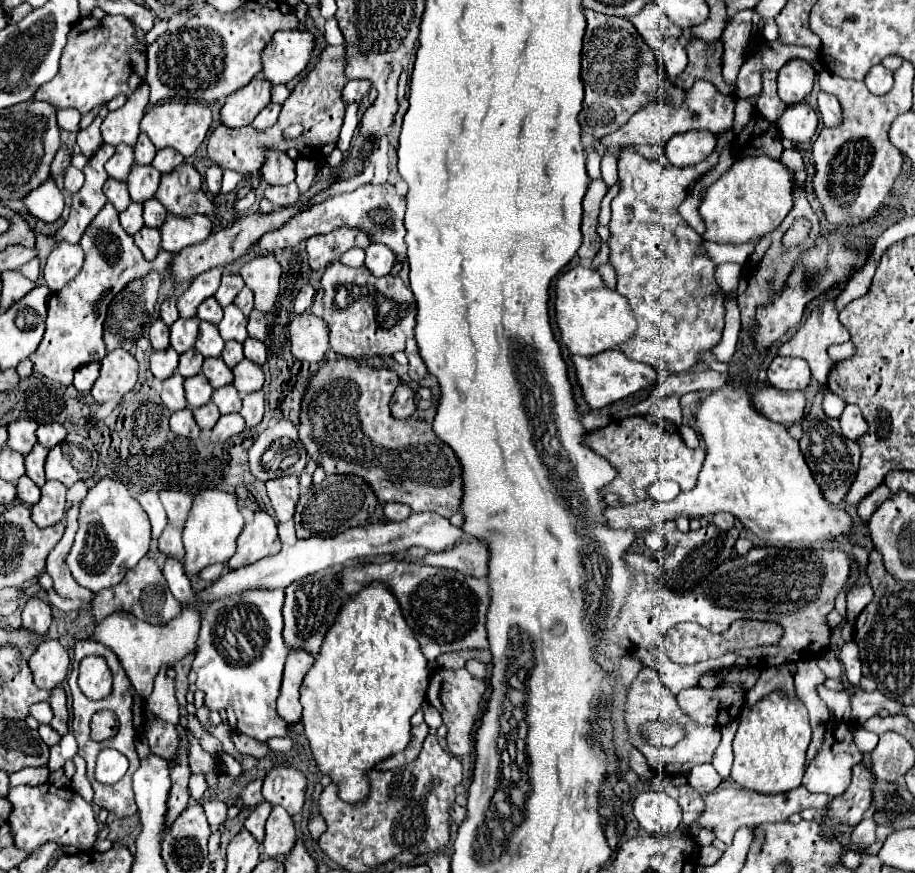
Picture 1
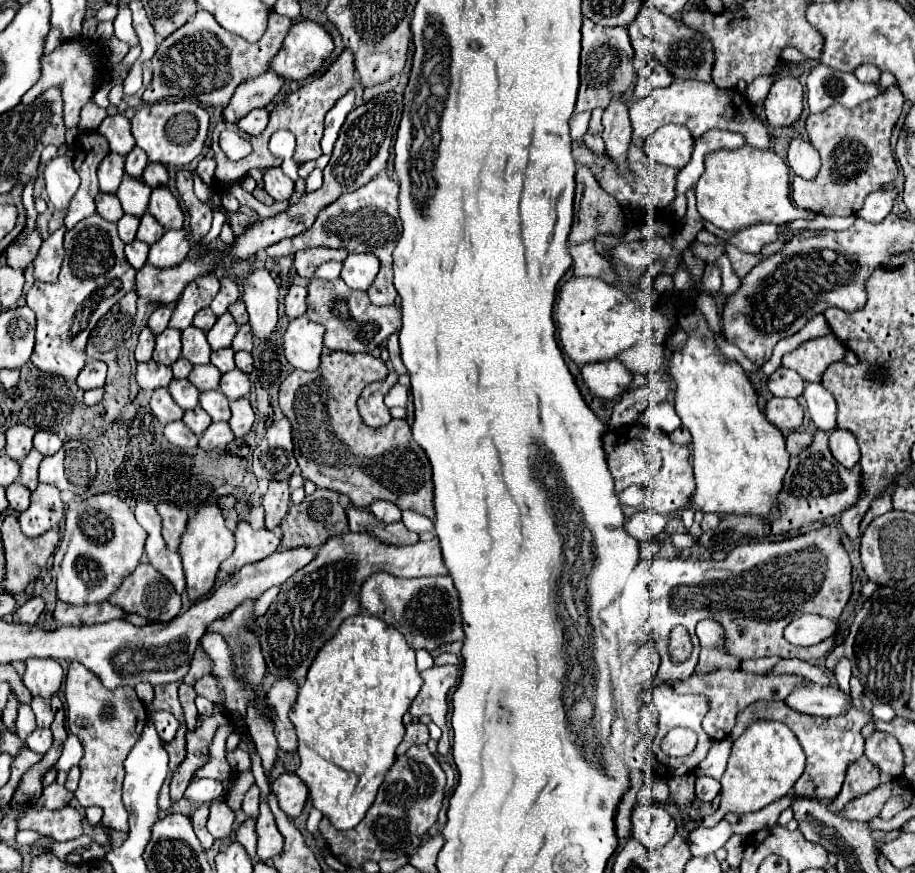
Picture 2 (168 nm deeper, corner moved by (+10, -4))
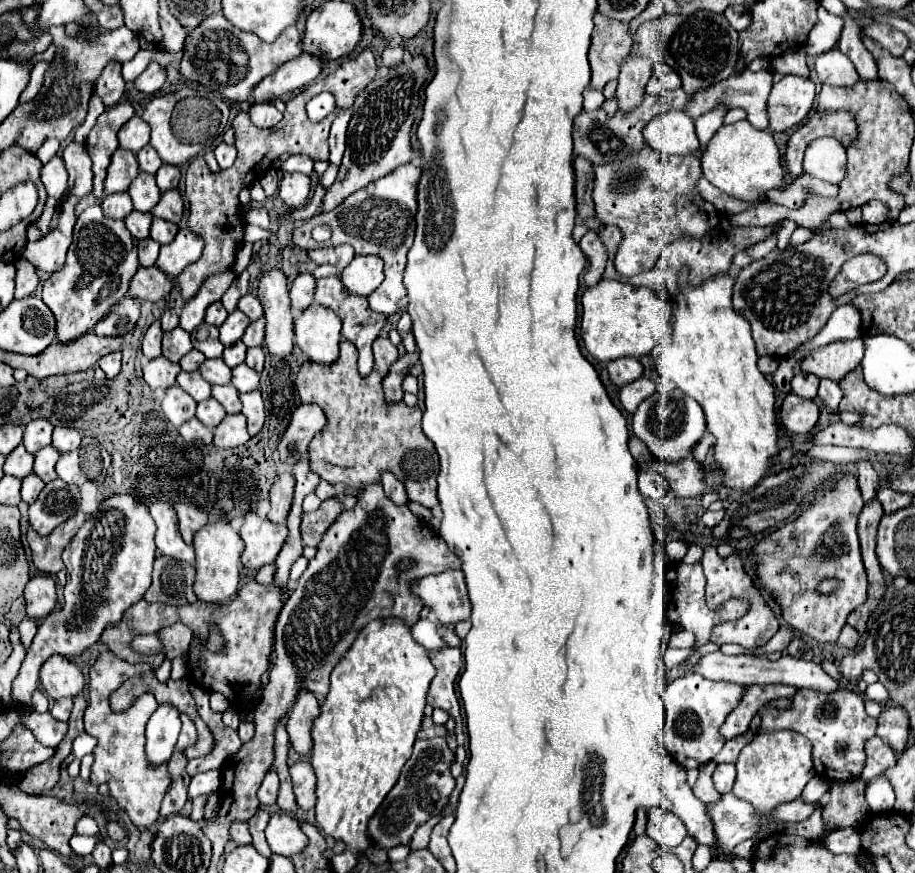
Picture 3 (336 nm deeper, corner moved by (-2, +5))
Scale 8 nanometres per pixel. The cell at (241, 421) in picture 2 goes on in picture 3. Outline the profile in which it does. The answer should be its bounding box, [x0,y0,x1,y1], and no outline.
[240,391,266,435]

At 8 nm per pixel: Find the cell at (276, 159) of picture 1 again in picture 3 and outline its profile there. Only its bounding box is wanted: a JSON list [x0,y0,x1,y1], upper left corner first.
[280,173,310,207]

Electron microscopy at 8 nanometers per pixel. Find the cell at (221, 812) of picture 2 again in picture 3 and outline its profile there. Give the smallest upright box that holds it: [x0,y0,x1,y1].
[230,821,252,845]

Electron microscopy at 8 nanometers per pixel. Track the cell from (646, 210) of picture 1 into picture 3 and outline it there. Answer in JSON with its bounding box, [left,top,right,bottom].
[616,55,652,113]

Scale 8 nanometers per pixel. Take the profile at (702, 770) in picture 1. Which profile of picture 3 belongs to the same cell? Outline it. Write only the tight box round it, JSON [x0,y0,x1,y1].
[712,763,736,793]

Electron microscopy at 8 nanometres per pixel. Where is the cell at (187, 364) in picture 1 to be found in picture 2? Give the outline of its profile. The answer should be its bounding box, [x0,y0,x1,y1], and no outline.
[172,358,192,378]

